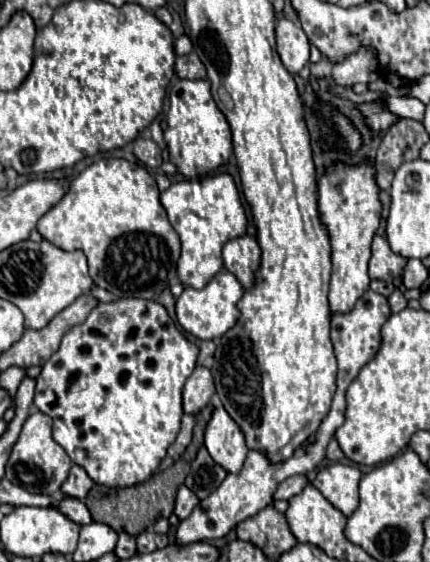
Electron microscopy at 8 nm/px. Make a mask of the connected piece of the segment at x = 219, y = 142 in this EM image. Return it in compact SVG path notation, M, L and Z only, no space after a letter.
M179 80L169 92L169 112L165 130L169 160L185 178L201 178L225 164L233 152L231 128L211 96L207 80Z

